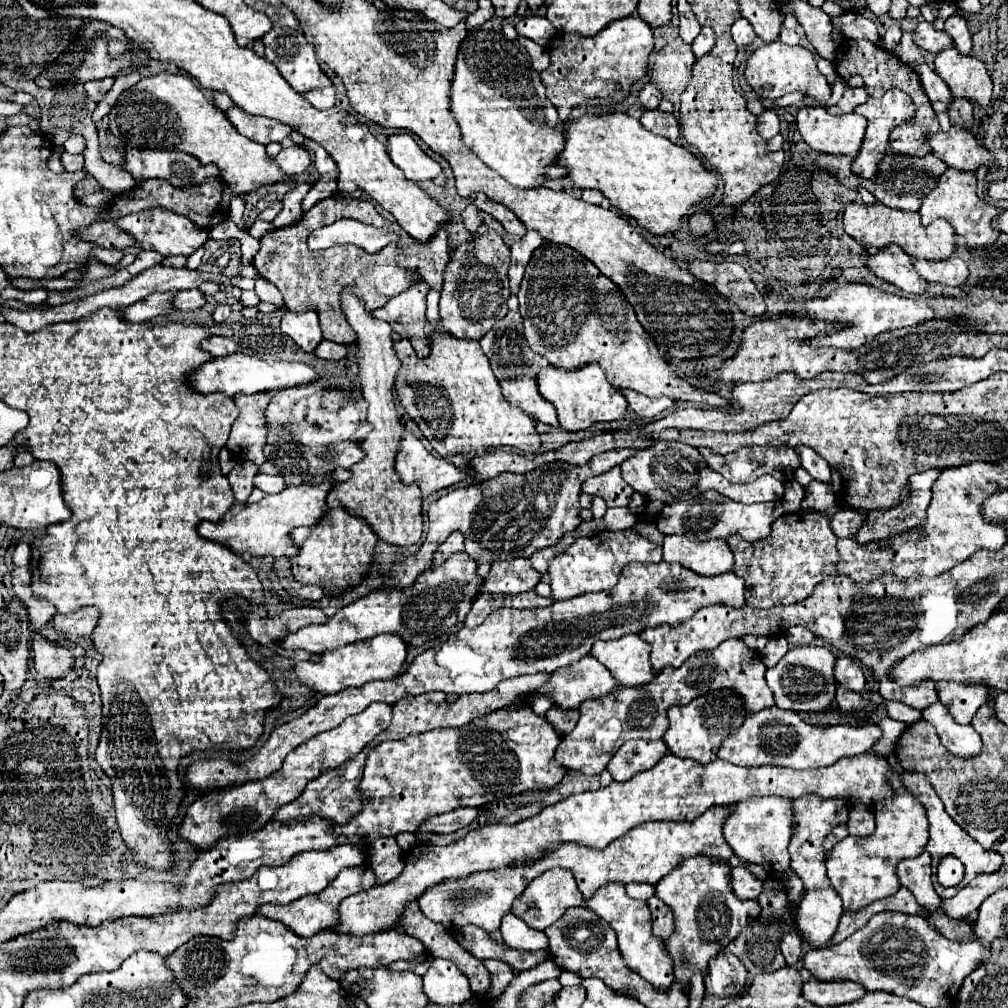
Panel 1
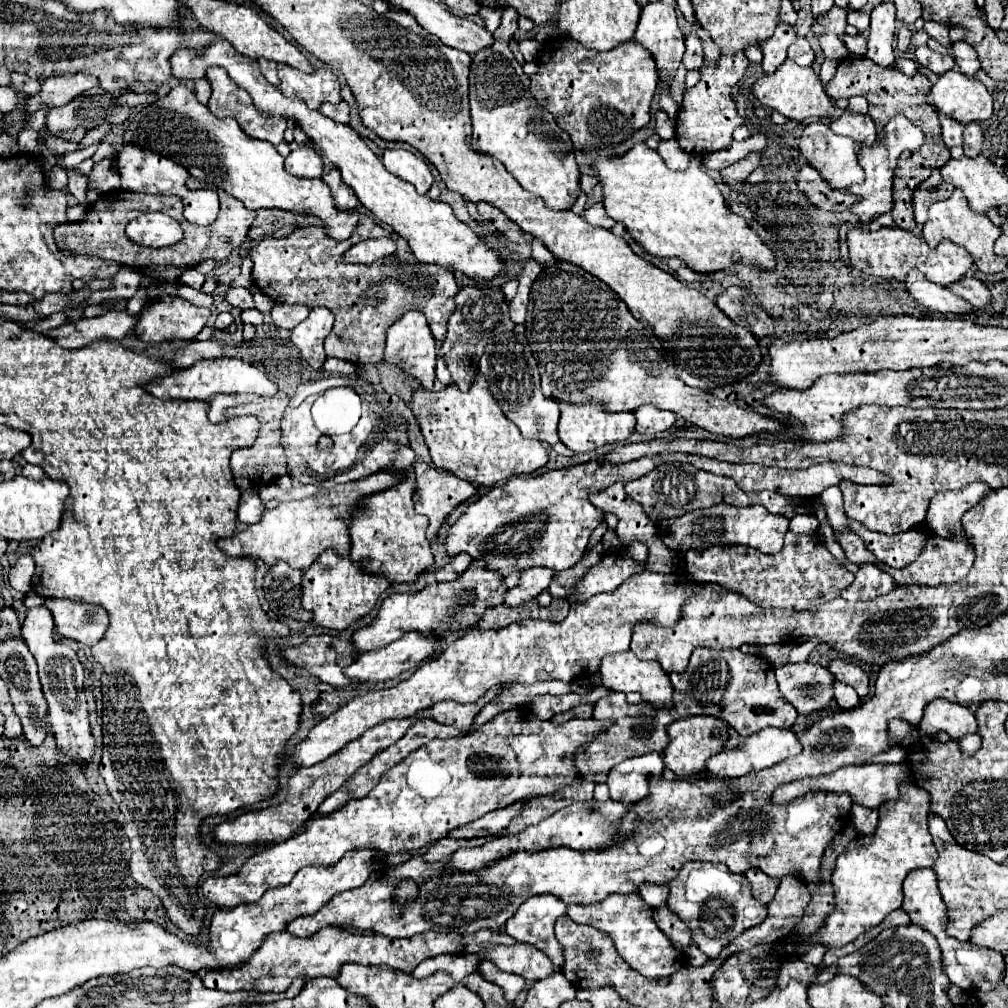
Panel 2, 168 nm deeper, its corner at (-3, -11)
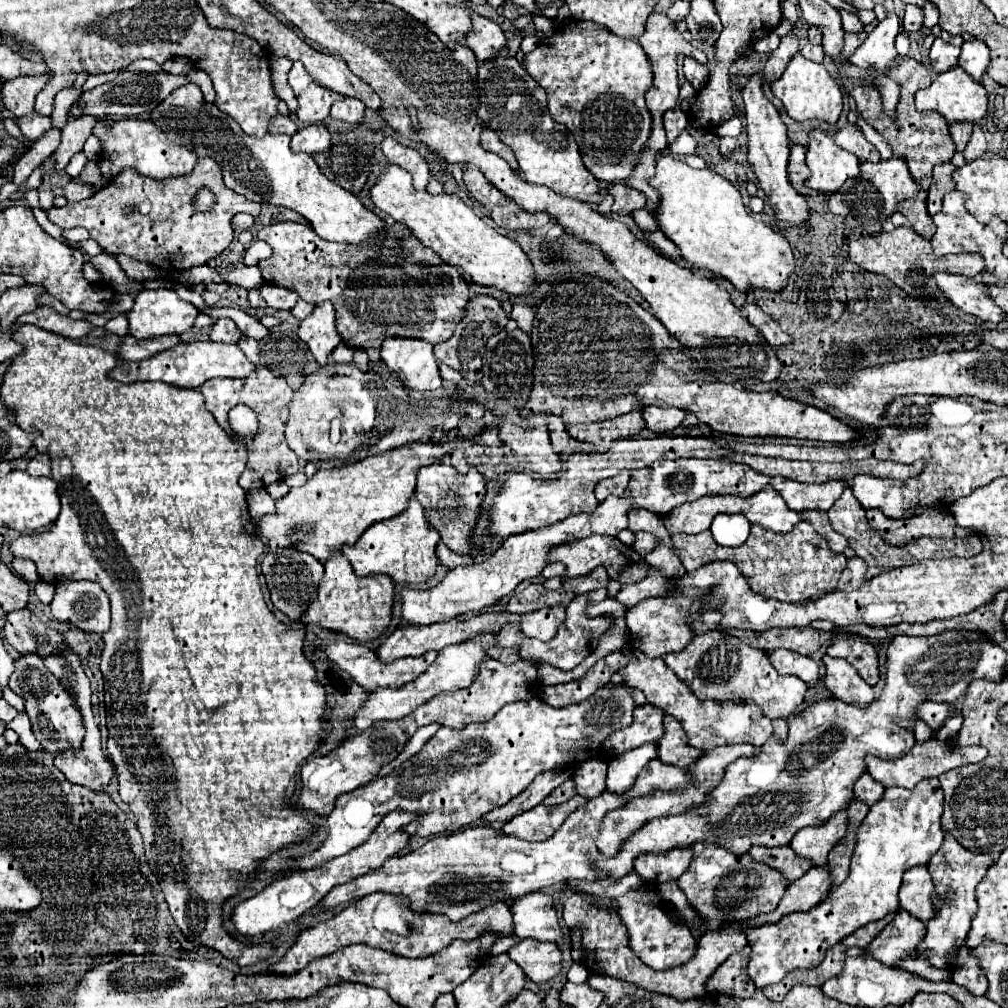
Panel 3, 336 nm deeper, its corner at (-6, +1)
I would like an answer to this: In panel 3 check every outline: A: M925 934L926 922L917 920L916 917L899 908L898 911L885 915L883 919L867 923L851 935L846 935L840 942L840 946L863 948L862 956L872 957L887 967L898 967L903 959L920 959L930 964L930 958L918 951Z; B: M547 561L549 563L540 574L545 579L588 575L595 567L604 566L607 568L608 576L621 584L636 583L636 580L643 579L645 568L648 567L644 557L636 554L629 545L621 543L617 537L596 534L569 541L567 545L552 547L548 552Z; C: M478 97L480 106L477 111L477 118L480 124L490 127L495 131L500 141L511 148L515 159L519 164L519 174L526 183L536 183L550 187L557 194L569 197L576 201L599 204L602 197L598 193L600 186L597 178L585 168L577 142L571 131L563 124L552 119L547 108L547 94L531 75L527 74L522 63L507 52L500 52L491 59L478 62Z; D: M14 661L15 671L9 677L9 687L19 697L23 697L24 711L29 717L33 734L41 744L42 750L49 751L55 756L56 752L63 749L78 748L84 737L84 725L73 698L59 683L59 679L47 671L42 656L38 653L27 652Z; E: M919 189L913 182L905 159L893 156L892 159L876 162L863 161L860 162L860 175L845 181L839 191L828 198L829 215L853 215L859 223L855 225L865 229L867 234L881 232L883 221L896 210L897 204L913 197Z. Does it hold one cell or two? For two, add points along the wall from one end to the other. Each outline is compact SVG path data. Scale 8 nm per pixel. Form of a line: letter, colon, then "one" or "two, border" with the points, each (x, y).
A: two, border (896, 912), (894, 917), (865, 946), (861, 947)
B: two, border (549, 562), (559, 560), (565, 567), (564, 576)
C: one
D: one
E: one

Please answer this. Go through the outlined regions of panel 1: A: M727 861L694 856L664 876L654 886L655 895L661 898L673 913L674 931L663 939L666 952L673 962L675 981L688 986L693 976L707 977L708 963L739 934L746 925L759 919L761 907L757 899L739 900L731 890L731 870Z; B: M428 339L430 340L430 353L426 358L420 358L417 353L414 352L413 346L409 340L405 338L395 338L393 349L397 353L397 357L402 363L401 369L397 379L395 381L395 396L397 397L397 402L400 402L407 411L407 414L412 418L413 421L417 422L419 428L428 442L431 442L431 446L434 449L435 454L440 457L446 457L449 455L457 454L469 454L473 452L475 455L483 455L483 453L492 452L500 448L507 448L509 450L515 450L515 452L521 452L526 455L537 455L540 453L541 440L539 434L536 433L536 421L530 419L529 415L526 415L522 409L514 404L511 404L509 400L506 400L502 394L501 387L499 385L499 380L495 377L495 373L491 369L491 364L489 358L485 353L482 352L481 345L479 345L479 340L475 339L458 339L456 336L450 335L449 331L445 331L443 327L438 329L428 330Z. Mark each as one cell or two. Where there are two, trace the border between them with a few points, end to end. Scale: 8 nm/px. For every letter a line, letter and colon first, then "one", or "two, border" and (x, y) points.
A: one
B: one

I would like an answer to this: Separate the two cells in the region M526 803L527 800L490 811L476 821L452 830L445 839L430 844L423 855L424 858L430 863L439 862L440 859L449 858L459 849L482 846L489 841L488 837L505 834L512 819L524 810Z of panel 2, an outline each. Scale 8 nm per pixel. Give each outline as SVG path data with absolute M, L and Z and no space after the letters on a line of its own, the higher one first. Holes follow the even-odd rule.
M527 800L513 803L508 805L508 807L503 807L503 809L490 811L490 813L486 813L486 815L479 817L476 821L452 830L449 832L449 836L455 840L501 836L505 834L506 828L509 827L516 814L524 810L526 803Z
M448 836L445 839L436 840L433 844L430 844L423 856L430 863L439 862L440 859L449 858L452 856L452 853L459 849L482 846L487 841L489 839L486 837L455 840Z

